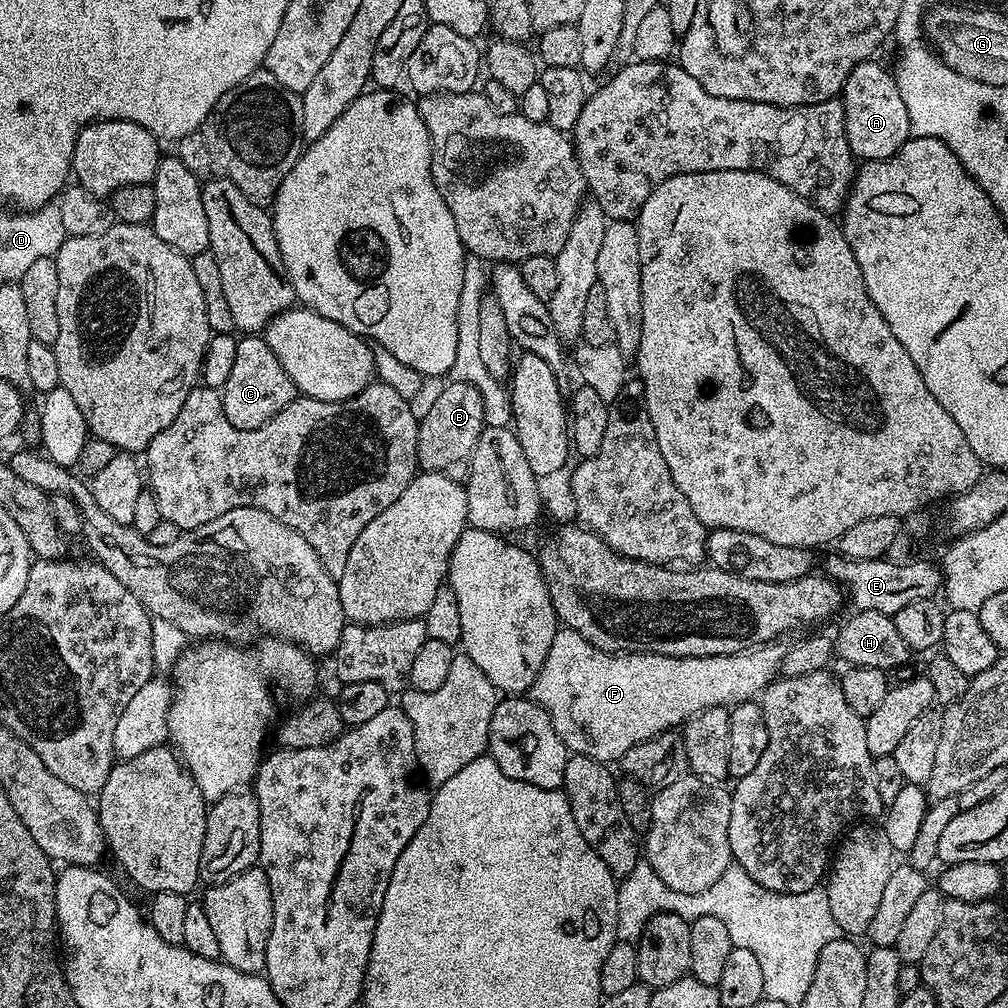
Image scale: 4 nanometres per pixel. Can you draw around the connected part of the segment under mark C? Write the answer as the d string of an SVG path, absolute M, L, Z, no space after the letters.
M244 334L237 339L234 367L230 370L230 378L222 386L222 399L226 418L235 428L249 432L261 428L274 414L278 414L298 393L290 374L282 370L282 362L270 350L270 346L260 334Z

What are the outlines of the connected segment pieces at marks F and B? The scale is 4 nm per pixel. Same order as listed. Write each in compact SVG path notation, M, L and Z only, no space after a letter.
M561 627L557 631L554 642L550 646L550 654L546 656L546 662L538 674L538 678L530 689L530 699L536 704L540 704L548 712L557 734L562 738L562 742L568 747L569 753L577 756L589 756L601 762L616 762L621 756L630 750L630 746L638 746L638 742L646 742L650 738L660 736L663 732L679 729L687 724L688 719L697 716L698 713L706 711L707 708L722 708L741 704L744 700L759 697L764 689L777 679L780 672L780 663L784 658L785 645L780 642L762 644L758 648L748 648L745 652L736 652L733 656L663 656L657 652L605 652L604 649L596 647L582 634L578 634L572 628Z
M452 380L445 383L442 394L434 401L434 406L425 416L419 417L418 464L425 472L448 470L451 464L459 460L467 461L476 449L478 438L484 433L484 407L482 394L466 382Z

